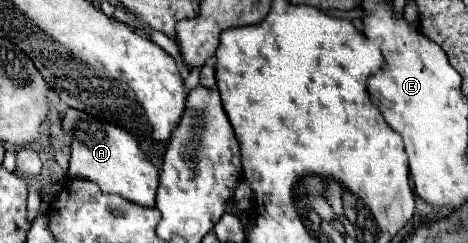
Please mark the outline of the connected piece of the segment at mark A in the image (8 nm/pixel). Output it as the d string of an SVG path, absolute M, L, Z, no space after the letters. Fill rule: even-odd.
M75 108L61 112L61 126L65 134L71 134L69 178L91 180L107 194L125 196L127 200L147 208L155 206L159 170L147 160L137 140L129 132Z

